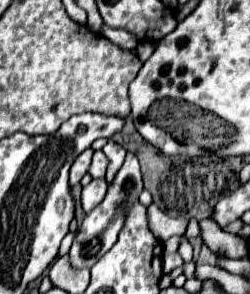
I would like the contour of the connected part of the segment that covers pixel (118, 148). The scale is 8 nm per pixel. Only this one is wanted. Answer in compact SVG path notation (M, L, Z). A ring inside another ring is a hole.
M109 140L109 142L103 146L103 152L105 152L107 158L109 158L109 168L111 168L113 172L117 172L117 170L121 168L123 160L125 160L125 148L123 148L121 144Z

